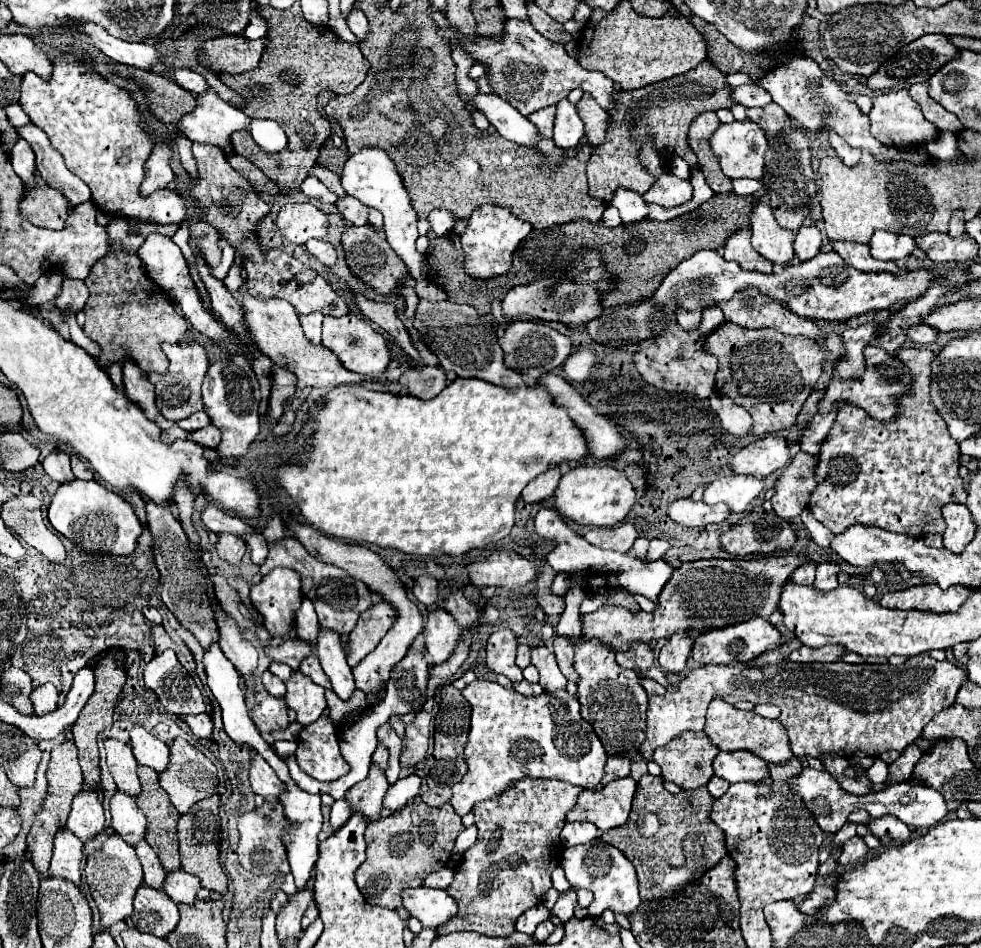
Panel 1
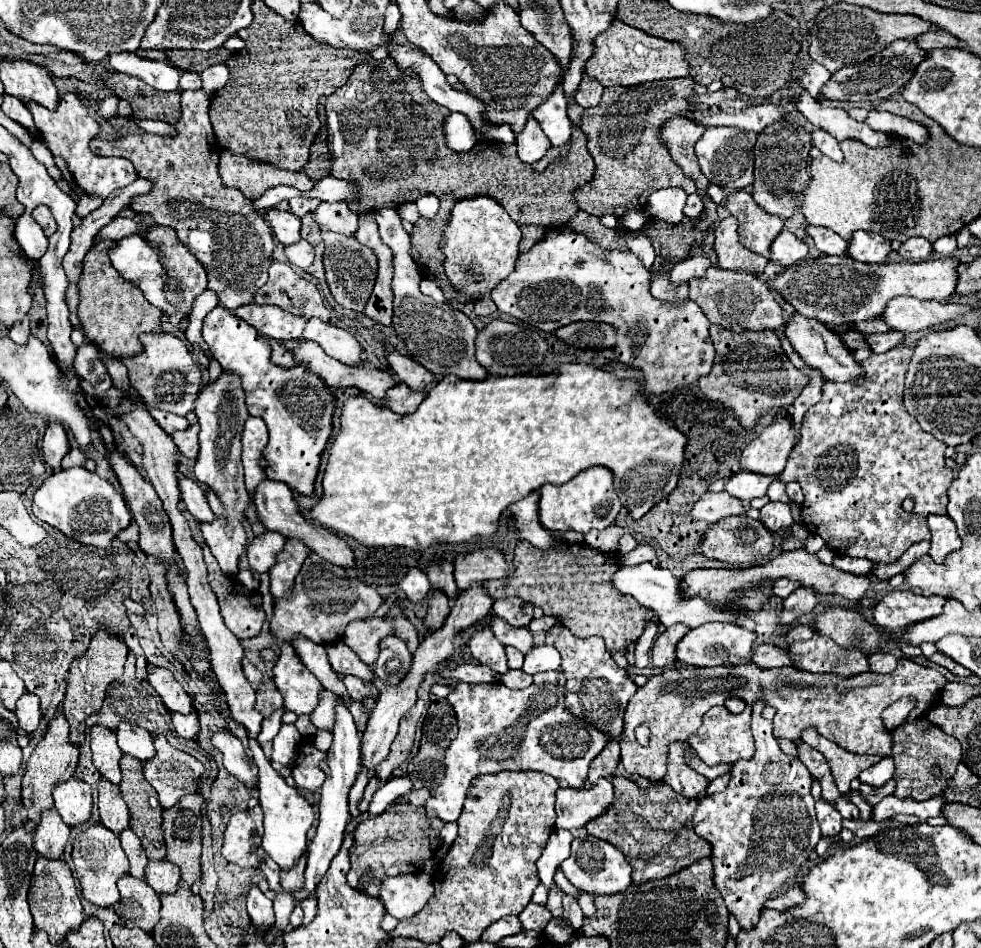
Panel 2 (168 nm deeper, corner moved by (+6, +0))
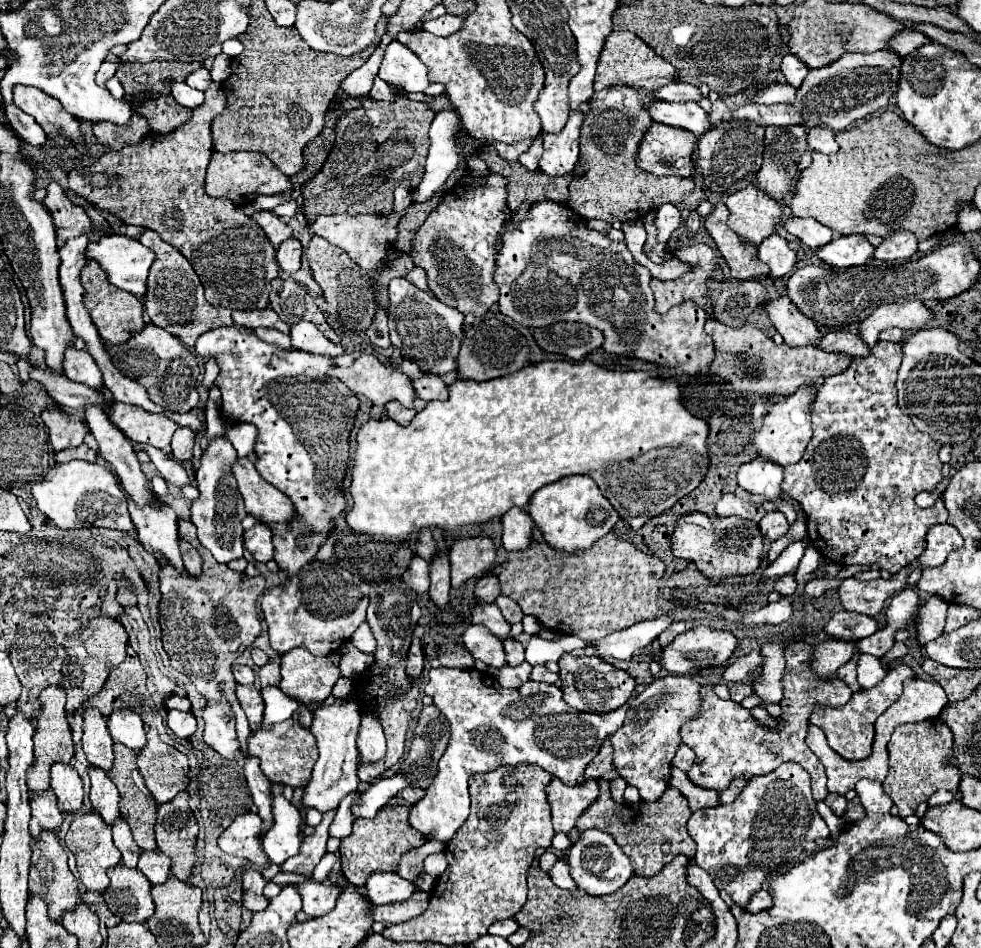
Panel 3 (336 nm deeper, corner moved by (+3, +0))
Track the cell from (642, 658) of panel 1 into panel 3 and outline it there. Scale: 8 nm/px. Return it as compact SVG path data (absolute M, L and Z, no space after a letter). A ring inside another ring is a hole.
M614 532L602 536L592 548L580 550L576 554L566 554L550 548L546 542L532 538L528 550L510 552L500 568L502 594L512 596L512 600L522 608L524 614L532 614L540 620L546 630L556 634L576 634L582 640L600 640L606 634L630 628L636 622L660 616L658 610L658 582L662 580L666 566L660 558L638 550L634 544L620 540Z

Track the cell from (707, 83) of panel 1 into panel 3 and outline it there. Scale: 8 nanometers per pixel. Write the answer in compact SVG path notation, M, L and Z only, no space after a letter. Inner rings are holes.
M612 86L600 92L594 92L590 98L590 112L584 116L582 128L580 128L580 160L578 166L582 170L582 178L576 178L570 182L568 190L570 190L570 198L568 198L568 206L578 212L580 216L584 216L586 220L590 218L598 218L604 222L632 222L632 220L640 220L644 214L648 214L650 210L658 208L660 204L674 204L678 206L692 190L694 190L694 182L692 178L680 178L680 176L654 176L648 174L644 170L640 170L636 166L636 150L640 146L640 138L644 136L644 132L650 128L652 118L648 114L644 114L644 104L654 102L654 98L650 94L642 94L636 92L628 86Z

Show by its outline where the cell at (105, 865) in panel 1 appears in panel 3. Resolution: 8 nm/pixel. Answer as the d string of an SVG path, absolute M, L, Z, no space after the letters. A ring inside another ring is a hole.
M88 812L82 816L76 816L74 822L70 824L70 830L66 834L66 848L70 848L70 852L76 856L78 862L78 872L82 878L82 884L92 890L92 892L102 892L108 888L110 878L106 876L106 870L120 864L122 856L118 852L118 848L112 842L112 830L110 826L100 818L100 814L96 812Z

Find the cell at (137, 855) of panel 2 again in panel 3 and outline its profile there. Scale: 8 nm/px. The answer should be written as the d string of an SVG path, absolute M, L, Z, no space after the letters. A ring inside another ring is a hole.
M118 818L116 824L112 824L112 834L114 834L116 848L122 854L122 864L128 866L128 868L136 868L138 856L140 856L140 848L138 848L138 844L132 838L130 826L122 818Z

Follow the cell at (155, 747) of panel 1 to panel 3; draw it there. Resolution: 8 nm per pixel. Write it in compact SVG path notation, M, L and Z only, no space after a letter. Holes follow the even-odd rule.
M130 708L114 710L108 716L108 730L112 734L112 740L122 742L124 746L136 752L140 750L140 746L146 744L146 730L144 730L142 718Z

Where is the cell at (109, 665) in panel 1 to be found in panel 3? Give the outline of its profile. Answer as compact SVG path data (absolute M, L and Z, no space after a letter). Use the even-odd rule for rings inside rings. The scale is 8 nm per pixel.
M98 616L88 620L88 626L70 636L66 640L66 662L62 664L62 676L64 676L64 690L66 690L66 712L74 712L76 708L82 706L82 702L94 694L98 694L98 690L102 690L110 668L118 666L124 658L126 658L126 644L128 644L128 634L124 630L124 626L110 618L110 616Z

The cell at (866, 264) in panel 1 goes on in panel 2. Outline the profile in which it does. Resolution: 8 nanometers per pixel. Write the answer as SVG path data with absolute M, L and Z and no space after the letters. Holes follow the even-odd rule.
M809 226L809 228L807 228L807 234L813 236L817 250L823 252L823 254L843 256L845 250L849 248L849 242L843 240L839 234L835 234L835 232L829 230L829 228L815 228L815 226Z

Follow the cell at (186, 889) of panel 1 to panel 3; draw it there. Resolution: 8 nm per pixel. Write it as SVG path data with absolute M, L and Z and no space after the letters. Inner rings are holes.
M142 852L138 868L152 884L164 884L170 876L170 858L162 852Z

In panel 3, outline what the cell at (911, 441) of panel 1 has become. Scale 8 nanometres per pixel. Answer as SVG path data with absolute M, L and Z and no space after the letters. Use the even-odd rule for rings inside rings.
M876 342L870 356L854 358L844 372L822 382L812 404L814 436L802 460L784 468L782 482L782 492L806 512L810 544L826 560L844 566L876 564L890 574L896 574L924 552L928 528L948 520L942 498L932 508L918 508L914 504L918 492L934 490L942 482L942 464L938 460L940 444L916 430L912 420L896 404L896 374L902 362L900 348L894 342Z

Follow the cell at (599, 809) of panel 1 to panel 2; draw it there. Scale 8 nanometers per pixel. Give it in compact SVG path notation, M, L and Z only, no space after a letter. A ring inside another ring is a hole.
M601 778L593 788L559 788L557 790L557 828L575 830L583 828L587 822L603 816L615 800L615 790L611 780Z

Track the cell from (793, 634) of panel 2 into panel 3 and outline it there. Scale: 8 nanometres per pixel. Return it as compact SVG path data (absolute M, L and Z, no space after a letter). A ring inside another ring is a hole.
M840 610L824 626L824 632L830 638L836 638L836 640L860 640L860 638L866 638L866 636L874 634L878 628L880 628L878 622L870 616Z

